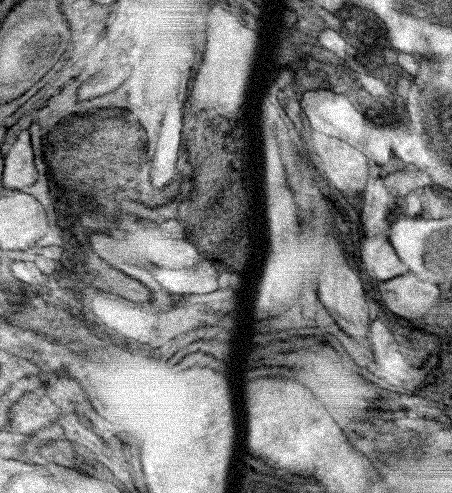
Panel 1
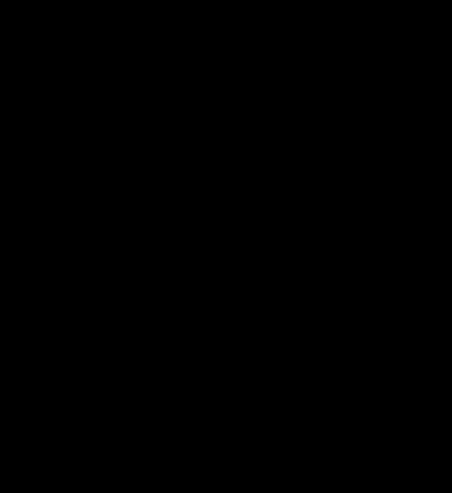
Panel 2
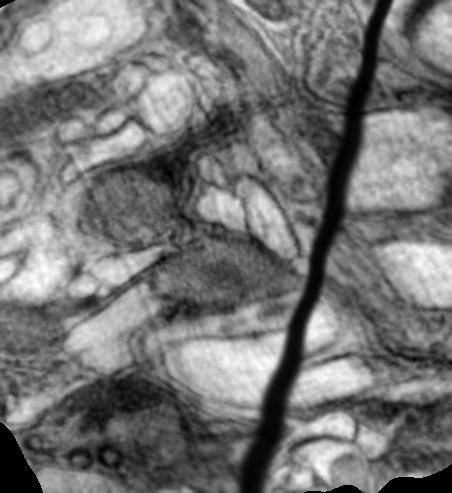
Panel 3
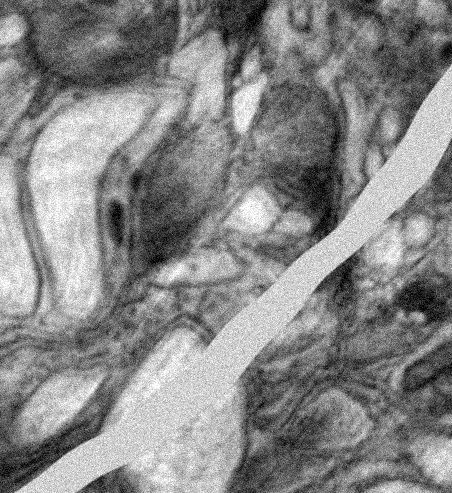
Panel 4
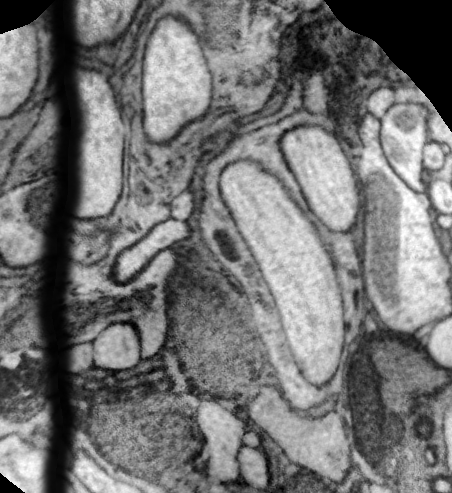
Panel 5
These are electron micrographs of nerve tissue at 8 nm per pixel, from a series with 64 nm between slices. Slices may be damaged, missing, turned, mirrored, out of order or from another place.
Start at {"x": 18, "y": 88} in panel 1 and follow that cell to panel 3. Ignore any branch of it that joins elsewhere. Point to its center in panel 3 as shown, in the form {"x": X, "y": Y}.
{"x": 0, "y": 190}

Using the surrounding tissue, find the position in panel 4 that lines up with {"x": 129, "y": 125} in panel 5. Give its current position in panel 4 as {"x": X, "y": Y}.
{"x": 116, "y": 382}

